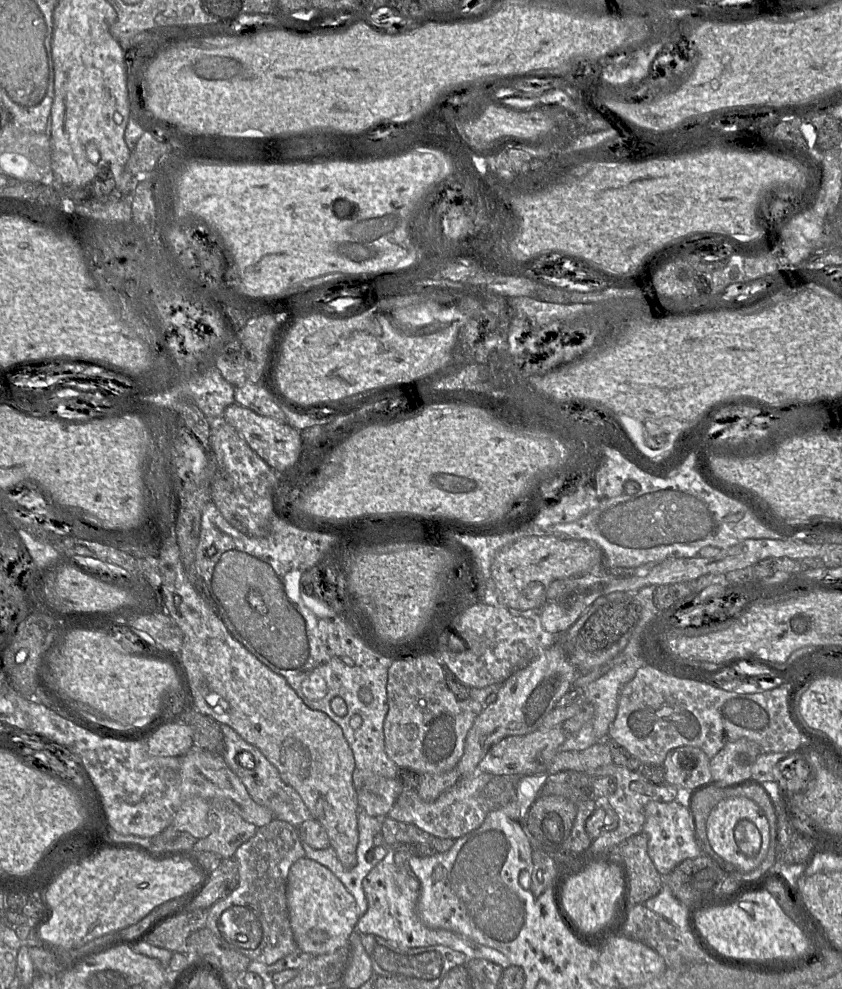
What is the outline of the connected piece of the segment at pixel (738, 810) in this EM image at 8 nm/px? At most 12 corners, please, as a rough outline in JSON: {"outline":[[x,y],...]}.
{"outline":[[751,799],[721,801],[707,836],[729,873],[767,856],[770,828]]}

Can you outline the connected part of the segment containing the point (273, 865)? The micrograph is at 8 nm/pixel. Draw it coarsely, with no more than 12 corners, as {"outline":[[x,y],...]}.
{"outline":[[276,819],[237,849],[238,884],[208,908],[224,947],[267,966],[298,947]]}

